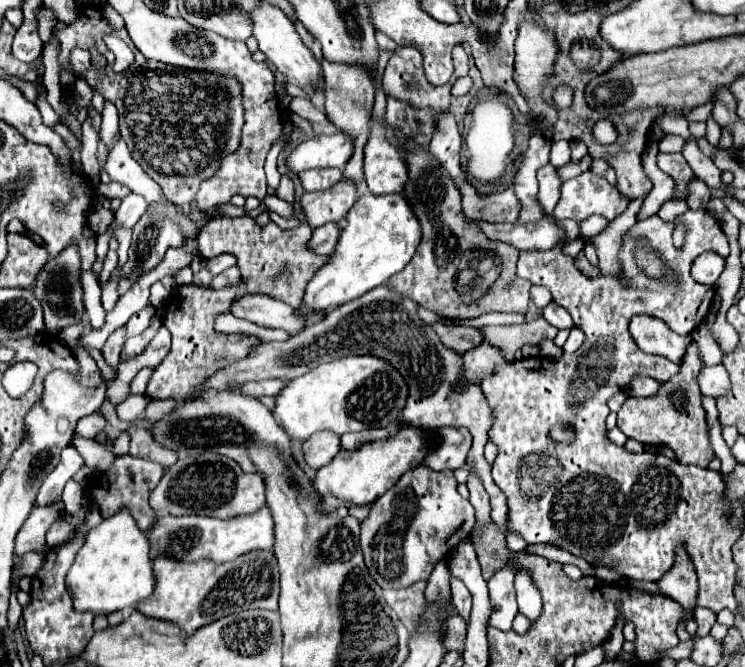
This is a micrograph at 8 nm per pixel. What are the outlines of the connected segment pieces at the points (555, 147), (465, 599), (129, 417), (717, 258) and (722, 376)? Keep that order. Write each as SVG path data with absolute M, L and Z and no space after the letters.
M552 141L549 163L552 164L554 168L560 168L560 166L564 166L564 164L568 164L568 162L570 162L570 146L568 146L568 141Z
M452 576L450 580L450 586L452 586L452 604L456 608L456 612L468 620L470 616L470 608L472 608L472 598L470 598L470 590L466 590L466 586Z
M129 395L127 399L116 407L117 415L121 420L132 421L143 415L148 403L145 395Z
M714 252L700 254L692 264L692 276L700 284L714 286L718 276L722 274L722 270L724 270L724 258L720 254L714 254Z
M722 364L702 366L696 380L698 380L698 386L700 386L702 394L708 394L712 398L728 392L728 372Z

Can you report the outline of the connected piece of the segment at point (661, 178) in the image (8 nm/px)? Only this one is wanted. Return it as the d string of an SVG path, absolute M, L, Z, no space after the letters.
M650 142L650 146L646 146L646 154L642 154L642 166L644 166L648 178L654 182L654 186L652 186L650 194L646 196L646 200L644 200L642 208L638 212L638 220L656 214L666 200L672 200L678 194L674 180L668 174L664 174L662 170L658 170L656 154L658 154L656 142Z

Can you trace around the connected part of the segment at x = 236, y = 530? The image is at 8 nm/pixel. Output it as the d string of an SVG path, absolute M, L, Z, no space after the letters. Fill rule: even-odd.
M264 506L258 514L244 514L238 518L210 518L210 516L164 516L158 518L150 530L152 556L158 552L168 552L180 560L200 560L210 558L214 562L228 562L250 550L272 550L274 546L274 520L270 508Z

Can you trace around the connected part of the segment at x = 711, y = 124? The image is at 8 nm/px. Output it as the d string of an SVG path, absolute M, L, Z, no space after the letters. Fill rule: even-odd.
M710 118L706 124L708 124L708 132L706 132L706 138L708 138L708 142L710 142L712 146L718 146L718 144L720 144L722 130L720 130L720 128L718 128L718 124L714 122L714 118Z

